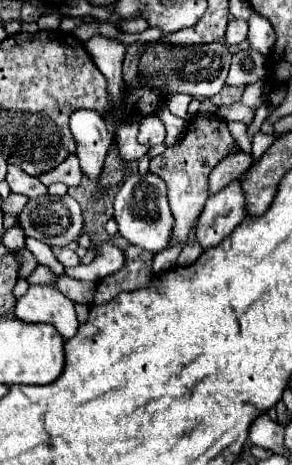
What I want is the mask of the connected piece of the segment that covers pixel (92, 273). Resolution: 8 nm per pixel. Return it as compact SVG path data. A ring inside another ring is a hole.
M105 241L97 253L95 253L95 259L89 263L89 265L77 265L73 269L67 269L65 273L69 277L75 277L75 279L81 279L81 281L99 281L99 277L107 277L115 271L119 271L121 267L125 265L125 257L123 257L123 251L117 249L111 241Z

